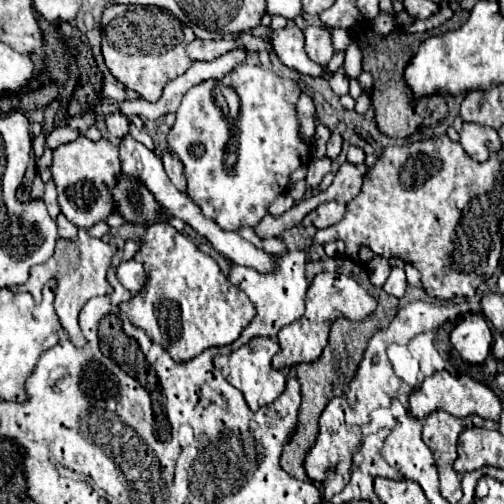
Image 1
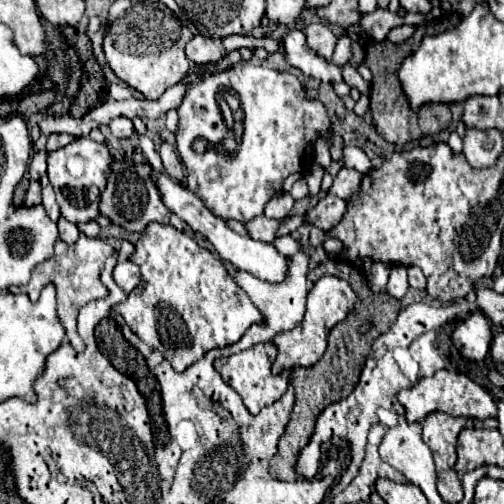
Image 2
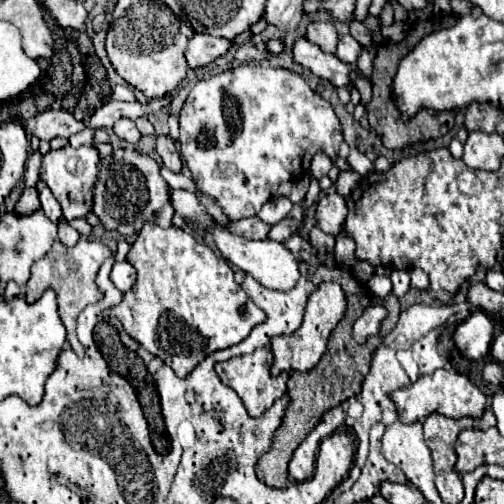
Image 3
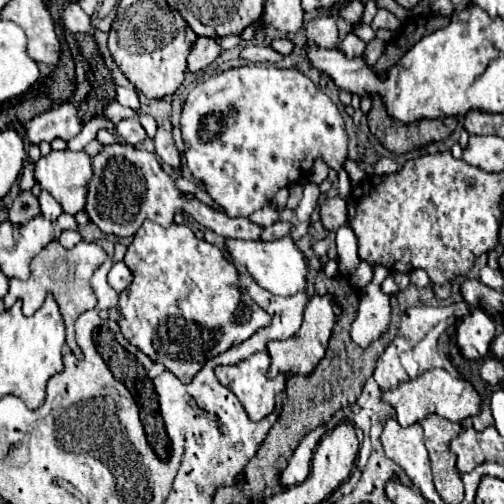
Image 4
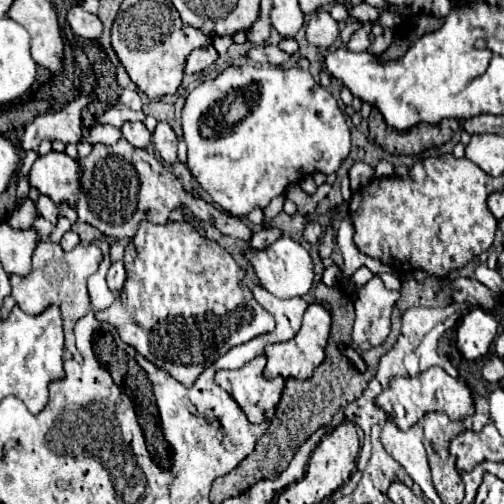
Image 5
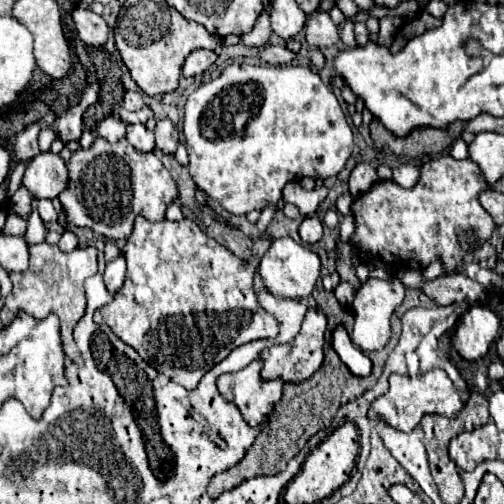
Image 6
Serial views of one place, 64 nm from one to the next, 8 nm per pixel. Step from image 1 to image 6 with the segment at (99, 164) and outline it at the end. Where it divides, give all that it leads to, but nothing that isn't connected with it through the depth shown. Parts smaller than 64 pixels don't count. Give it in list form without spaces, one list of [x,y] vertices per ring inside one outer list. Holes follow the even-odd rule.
[[[58,154],[34,156],[22,176],[22,186],[34,198],[56,198],[68,186],[68,170]]]

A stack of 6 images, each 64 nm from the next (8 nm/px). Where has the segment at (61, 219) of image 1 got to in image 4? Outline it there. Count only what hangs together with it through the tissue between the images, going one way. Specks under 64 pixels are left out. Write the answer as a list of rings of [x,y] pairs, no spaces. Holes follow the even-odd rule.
[[[66,230],[66,232],[62,232],[60,238],[58,238],[58,242],[60,242],[64,248],[72,248],[72,246],[76,246],[80,240],[82,240],[82,238],[80,238],[80,234],[78,234],[76,230]]]

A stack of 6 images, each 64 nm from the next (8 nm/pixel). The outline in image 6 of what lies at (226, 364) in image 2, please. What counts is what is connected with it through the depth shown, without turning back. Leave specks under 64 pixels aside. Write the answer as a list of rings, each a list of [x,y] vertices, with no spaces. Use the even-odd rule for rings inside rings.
[[[254,360],[244,370],[222,374],[218,378],[218,390],[228,400],[228,390],[232,392],[232,404],[240,410],[250,426],[260,426],[266,414],[272,412],[274,400],[270,398],[270,384],[260,378],[262,362]]]

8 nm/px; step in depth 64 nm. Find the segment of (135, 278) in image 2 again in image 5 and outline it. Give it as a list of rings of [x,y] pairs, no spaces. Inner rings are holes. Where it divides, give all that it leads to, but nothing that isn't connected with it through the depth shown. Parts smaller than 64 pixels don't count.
[[[118,260],[118,262],[114,262],[114,264],[110,266],[106,280],[108,280],[108,288],[110,288],[112,292],[120,292],[120,290],[122,290],[124,280],[126,280],[126,270],[124,270],[124,262],[122,262],[122,260]]]

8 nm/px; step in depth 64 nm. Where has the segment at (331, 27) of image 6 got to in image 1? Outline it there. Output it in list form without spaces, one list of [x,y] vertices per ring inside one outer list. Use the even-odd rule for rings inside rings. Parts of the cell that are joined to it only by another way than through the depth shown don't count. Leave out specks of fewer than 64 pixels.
[[[308,26],[304,30],[306,36],[306,52],[308,56],[326,66],[334,54],[334,46],[332,46],[332,38],[330,38],[330,30],[326,26]]]

